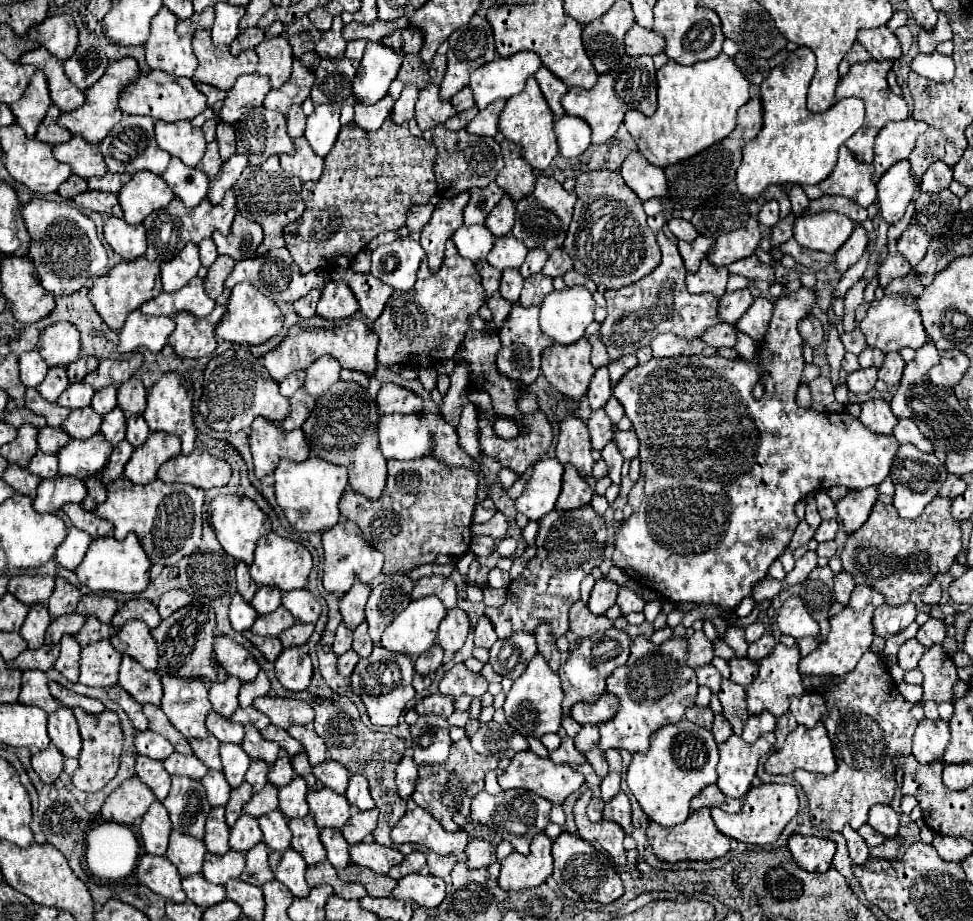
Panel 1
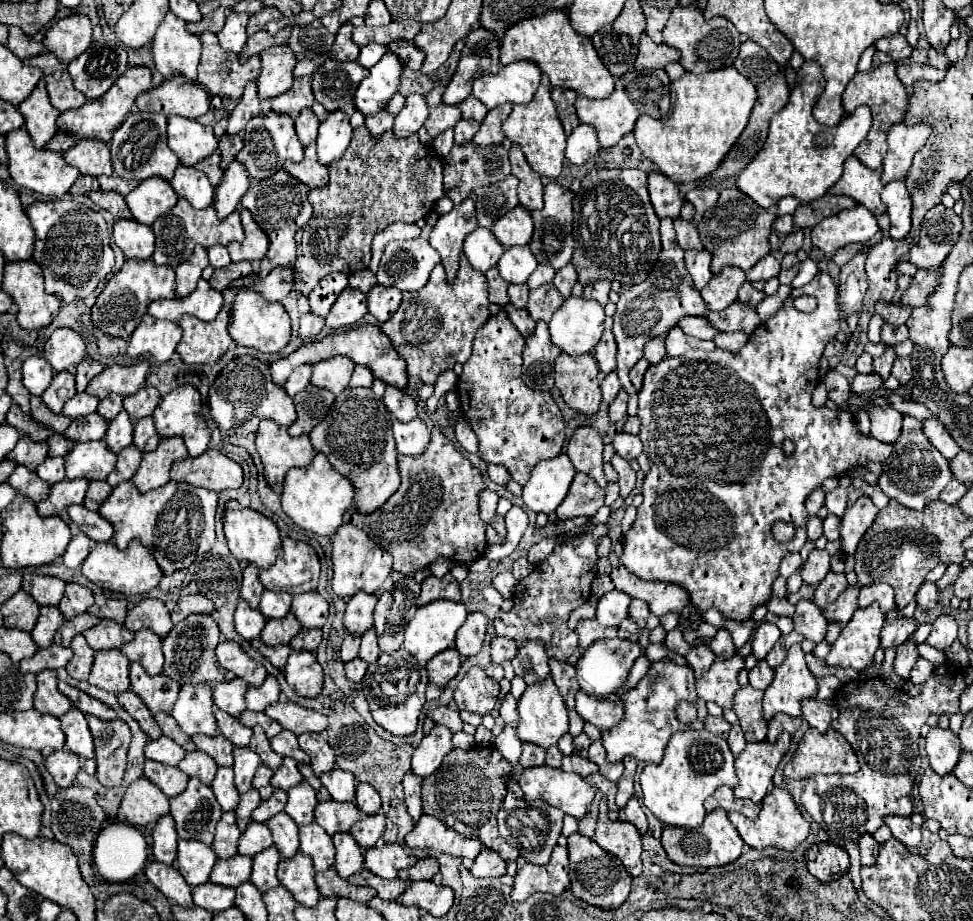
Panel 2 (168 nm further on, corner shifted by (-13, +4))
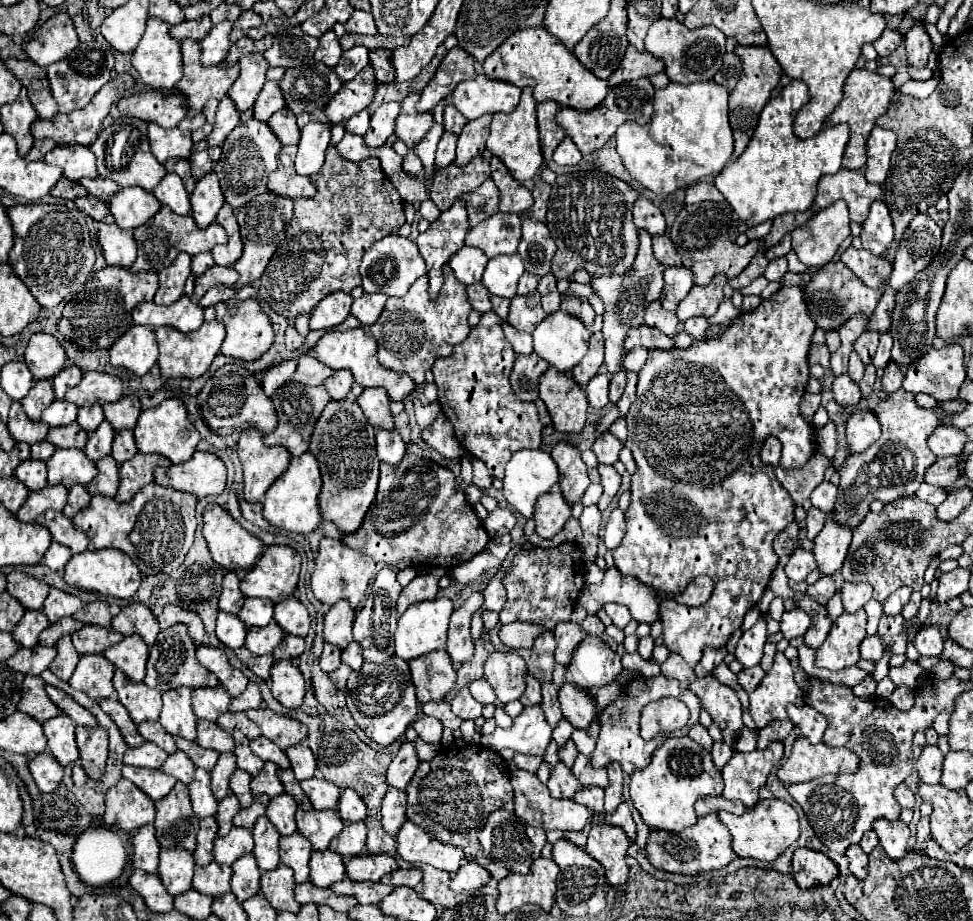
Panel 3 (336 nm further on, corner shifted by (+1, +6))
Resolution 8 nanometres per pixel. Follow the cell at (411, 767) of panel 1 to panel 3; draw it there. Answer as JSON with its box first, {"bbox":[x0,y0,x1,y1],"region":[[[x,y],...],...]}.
{"bbox":[381,787,405,837],"region":[[[391,787],[381,805],[381,825],[387,835],[395,837],[405,821],[405,793]]]}

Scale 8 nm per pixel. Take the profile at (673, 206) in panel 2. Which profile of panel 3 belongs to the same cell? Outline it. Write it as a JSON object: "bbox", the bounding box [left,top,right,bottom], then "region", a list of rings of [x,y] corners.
{"bbox":[633,197,665,237],"region":[[[639,197],[633,207],[633,223],[637,229],[645,229],[651,237],[665,233],[665,217],[661,209],[645,197]]]}

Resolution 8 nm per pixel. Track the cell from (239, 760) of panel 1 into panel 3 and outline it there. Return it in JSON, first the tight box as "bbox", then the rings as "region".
{"bbox":[209,753,237,801],"region":[[[221,753],[217,759],[217,765],[209,773],[211,775],[211,791],[217,801],[221,801],[229,793],[229,777],[235,769],[237,769],[237,765],[235,765],[233,753]]]}

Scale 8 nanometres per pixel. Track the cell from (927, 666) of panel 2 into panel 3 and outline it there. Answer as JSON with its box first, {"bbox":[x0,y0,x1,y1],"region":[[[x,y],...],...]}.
{"bbox":[889,687,915,711],"region":[[[895,687],[893,695],[889,697],[889,703],[893,707],[901,709],[901,711],[909,711],[913,707],[913,697],[915,697],[913,689],[909,689],[909,687]]]}

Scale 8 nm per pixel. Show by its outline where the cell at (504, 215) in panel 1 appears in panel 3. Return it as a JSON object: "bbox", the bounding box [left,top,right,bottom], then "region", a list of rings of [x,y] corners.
{"bbox":[465,213,521,259],"region":[[[495,213],[469,229],[465,245],[481,249],[489,259],[497,255],[511,255],[517,251],[521,239],[521,219],[513,213]]]}

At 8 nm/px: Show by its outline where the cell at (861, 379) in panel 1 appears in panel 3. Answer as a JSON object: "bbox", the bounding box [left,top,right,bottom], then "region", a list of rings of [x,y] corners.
{"bbox":[833,375,861,407],"region":[[[849,375],[835,377],[833,381],[833,401],[841,407],[855,407],[861,401],[859,385],[851,381]]]}

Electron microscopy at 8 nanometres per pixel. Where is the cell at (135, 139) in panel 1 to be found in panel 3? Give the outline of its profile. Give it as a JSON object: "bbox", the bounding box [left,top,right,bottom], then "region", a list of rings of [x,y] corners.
{"bbox":[91,119,167,191],"region":[[[121,119],[115,121],[111,127],[103,129],[99,137],[93,141],[91,151],[97,157],[97,171],[101,177],[115,181],[119,187],[141,187],[153,191],[155,185],[167,173],[165,167],[153,157],[147,141],[147,123],[137,119]]]}

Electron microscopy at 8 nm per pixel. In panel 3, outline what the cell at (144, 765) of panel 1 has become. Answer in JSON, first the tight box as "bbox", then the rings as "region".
{"bbox":[123,765,177,801],"region":[[[129,765],[123,767],[123,777],[129,779],[133,785],[137,785],[153,801],[163,799],[173,789],[173,785],[177,783],[175,777],[169,777],[167,773],[163,773],[159,769],[149,771],[149,769],[135,769],[135,767],[129,767]]]}

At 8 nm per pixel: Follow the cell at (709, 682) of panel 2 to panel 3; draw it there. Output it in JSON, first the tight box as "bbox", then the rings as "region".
{"bbox":[689,675,743,751],"region":[[[707,675],[705,679],[695,679],[689,689],[701,699],[703,709],[719,725],[723,741],[735,751],[733,743],[737,735],[741,735],[743,731],[743,721],[741,721],[743,709],[737,693],[731,687],[719,683],[713,675]]]}

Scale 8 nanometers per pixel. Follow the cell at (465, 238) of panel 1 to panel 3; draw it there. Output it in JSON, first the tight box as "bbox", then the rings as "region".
{"bbox":[449,247,489,285],"region":[[[463,247],[451,257],[449,267],[453,269],[457,281],[461,281],[463,285],[471,285],[475,281],[481,281],[481,275],[485,271],[487,261],[489,259],[485,257],[485,253],[481,253],[481,249]]]}

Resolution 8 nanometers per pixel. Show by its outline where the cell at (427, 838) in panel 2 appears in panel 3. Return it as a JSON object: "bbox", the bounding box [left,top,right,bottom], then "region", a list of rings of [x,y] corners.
{"bbox":[395,821,461,873],"region":[[[411,821],[403,823],[395,841],[399,857],[409,865],[427,863],[447,873],[457,873],[457,869],[461,867],[461,849],[435,841],[433,837],[429,837],[429,833],[425,833],[425,829],[413,825]]]}

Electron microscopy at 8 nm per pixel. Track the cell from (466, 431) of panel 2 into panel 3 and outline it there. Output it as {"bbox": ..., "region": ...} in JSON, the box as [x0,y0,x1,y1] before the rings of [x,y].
{"bbox":[471,457,493,491],"region":[[[471,457],[471,463],[473,463],[473,485],[475,485],[477,489],[481,489],[481,491],[483,491],[483,489],[489,489],[493,477],[491,477],[489,471],[485,469],[485,465],[483,465],[481,461],[473,459],[473,457]]]}

